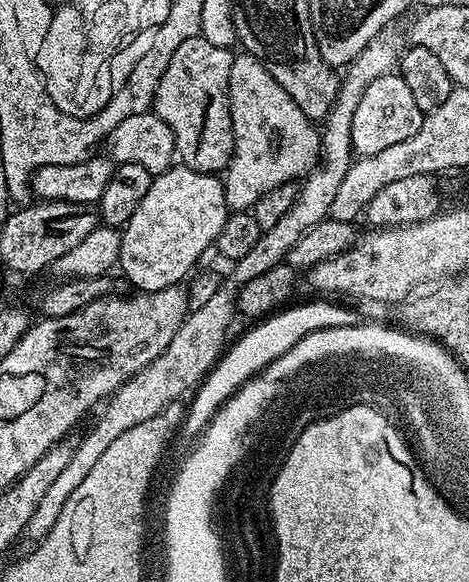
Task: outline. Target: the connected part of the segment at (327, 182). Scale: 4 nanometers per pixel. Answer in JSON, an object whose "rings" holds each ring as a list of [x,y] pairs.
{"rings":[[[392,24],[377,32],[377,36],[373,36],[373,40],[369,40],[369,44],[365,44],[362,52],[355,57],[350,66],[346,67],[339,84],[337,100],[321,126],[319,165],[302,179],[293,208],[289,208],[289,212],[281,216],[281,221],[275,227],[265,230],[254,248],[230,267],[231,275],[228,273],[224,277],[217,292],[201,308],[188,313],[181,328],[177,328],[177,336],[169,340],[165,352],[161,352],[157,360],[150,362],[145,369],[137,372],[106,399],[102,407],[103,415],[96,420],[95,427],[87,435],[82,435],[77,452],[73,452],[73,460],[69,460],[67,467],[57,475],[56,480],[53,480],[45,495],[41,496],[41,501],[37,504],[37,509],[29,518],[24,530],[26,537],[29,536],[33,542],[40,542],[52,530],[65,500],[69,500],[69,496],[73,496],[73,488],[77,488],[77,484],[81,484],[81,480],[89,476],[93,464],[101,460],[101,452],[105,446],[113,444],[113,440],[117,440],[121,432],[127,432],[137,424],[158,419],[170,407],[167,406],[170,402],[177,401],[186,390],[194,391],[206,379],[224,353],[223,341],[227,338],[227,329],[230,328],[231,321],[237,318],[239,290],[245,284],[249,284],[249,280],[269,272],[269,268],[284,265],[289,248],[293,248],[293,244],[297,244],[297,240],[301,240],[301,236],[305,236],[309,228],[313,228],[330,215],[333,196],[337,196],[337,188],[341,188],[341,180],[345,180],[345,172],[349,172],[353,161],[351,148],[353,112],[357,112],[357,104],[361,104],[361,96],[365,96],[365,88],[369,88],[373,80],[392,73],[398,67],[405,49],[404,31],[402,34],[397,27],[398,25]]]}

